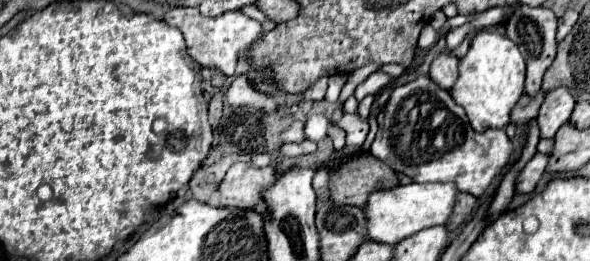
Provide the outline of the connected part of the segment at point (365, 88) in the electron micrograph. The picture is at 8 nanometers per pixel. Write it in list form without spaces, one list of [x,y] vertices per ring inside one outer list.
[[[373,73],[361,85],[357,85],[357,89],[355,89],[353,95],[357,97],[357,101],[363,101],[367,95],[375,95],[377,91],[381,91],[389,81],[391,81],[389,75],[385,75],[385,73]]]

